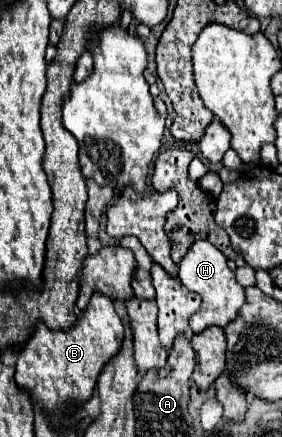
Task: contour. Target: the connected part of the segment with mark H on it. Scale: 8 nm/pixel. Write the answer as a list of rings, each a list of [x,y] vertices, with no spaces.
[[[199,240],[189,248],[187,256],[179,262],[179,280],[185,284],[187,290],[193,290],[203,298],[201,308],[189,320],[189,326],[195,334],[203,332],[209,326],[225,328],[229,322],[237,318],[241,306],[245,304],[243,286],[235,280],[235,274],[227,266],[227,258],[223,256],[223,252],[209,240]]]

